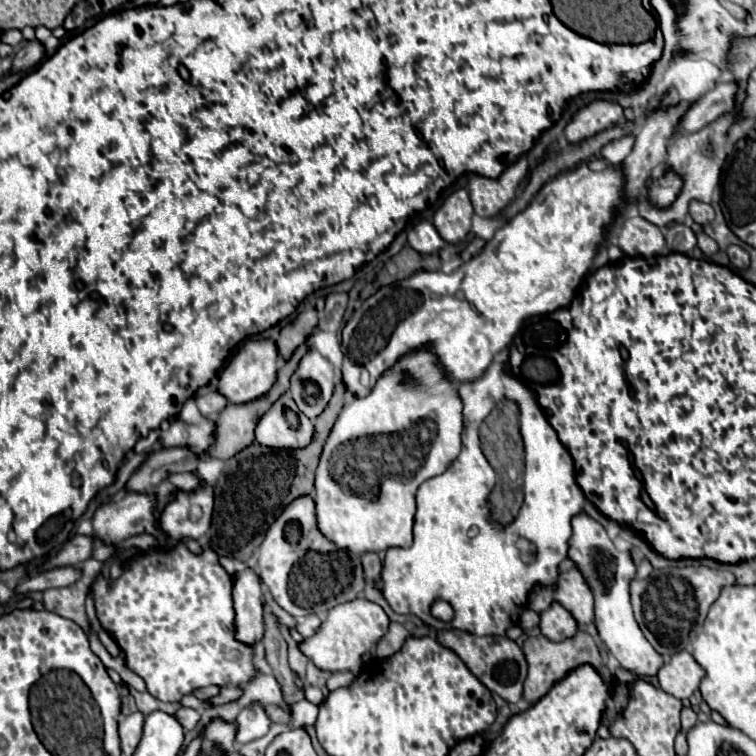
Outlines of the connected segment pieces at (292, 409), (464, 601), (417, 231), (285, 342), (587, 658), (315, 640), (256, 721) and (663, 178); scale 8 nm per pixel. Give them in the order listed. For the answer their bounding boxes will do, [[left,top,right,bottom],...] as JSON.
[[255,394,315,450],[381,364,585,636],[409,220,445,254],[277,306,317,360],[523,632,601,702],[299,598,391,676],[235,704,269,744],[645,168,683,210]]

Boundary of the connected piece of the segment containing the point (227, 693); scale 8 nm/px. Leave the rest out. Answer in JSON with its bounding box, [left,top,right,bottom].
[211,686,243,704]

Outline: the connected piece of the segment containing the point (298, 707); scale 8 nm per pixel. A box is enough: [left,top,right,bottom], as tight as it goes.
[291,700,319,728]

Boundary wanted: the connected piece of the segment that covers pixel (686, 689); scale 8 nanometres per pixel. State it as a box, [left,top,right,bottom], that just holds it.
[657,650,705,700]

